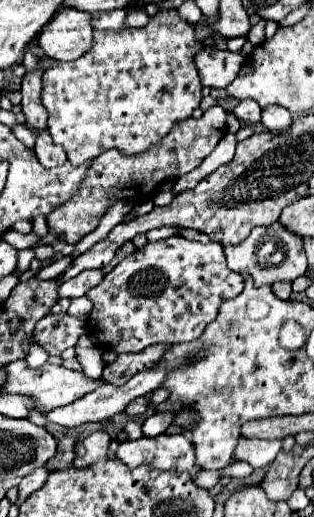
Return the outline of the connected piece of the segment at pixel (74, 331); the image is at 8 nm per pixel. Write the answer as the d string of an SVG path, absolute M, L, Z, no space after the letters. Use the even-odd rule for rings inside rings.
M46 315L34 329L34 339L46 349L48 355L60 355L64 349L74 347L86 333L86 323L68 315Z

